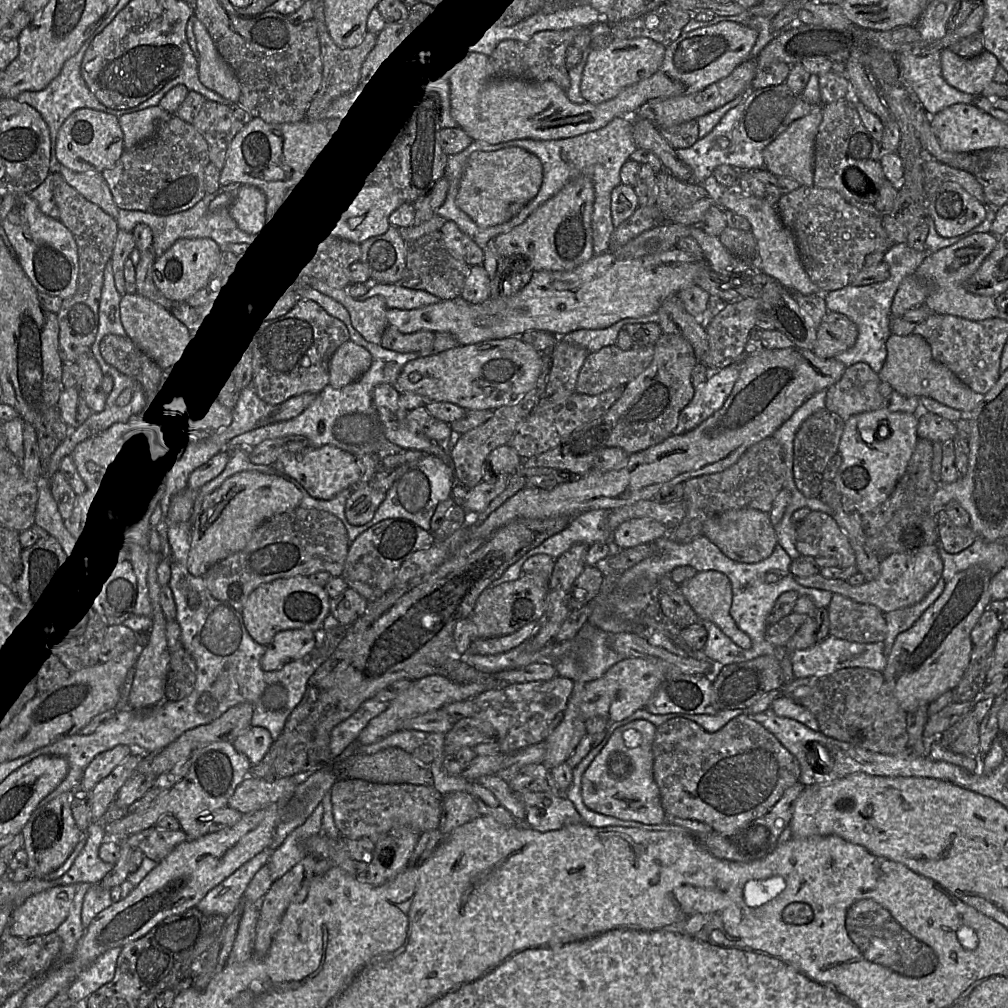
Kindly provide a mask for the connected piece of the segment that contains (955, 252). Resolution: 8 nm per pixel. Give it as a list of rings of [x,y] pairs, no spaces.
[[[975,233],[957,243],[942,248],[934,253],[928,253],[915,275],[932,284],[931,293],[925,300],[933,314],[947,314],[972,321],[982,321],[998,317],[995,299],[970,293],[966,290],[966,281],[980,267],[982,262],[997,247],[998,238],[988,233]]]

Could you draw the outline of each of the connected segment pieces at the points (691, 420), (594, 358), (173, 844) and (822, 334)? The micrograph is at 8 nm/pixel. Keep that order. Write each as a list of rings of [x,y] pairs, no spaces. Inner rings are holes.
[[[739,362],[712,371],[710,377],[694,390],[690,403],[680,412],[673,435],[698,427],[723,407],[740,376]]]
[[[611,345],[589,353],[578,375],[576,393],[598,395],[612,388],[624,387],[651,364],[653,357],[653,346],[633,346],[629,350],[621,350],[616,345]]]
[[[155,826],[126,838],[131,847],[140,849],[146,857],[156,863],[160,863],[187,839],[186,834],[181,829],[177,831],[160,830]]]
[[[829,312],[817,327],[814,354],[822,359],[835,358],[852,348],[858,337],[856,324],[847,316]]]

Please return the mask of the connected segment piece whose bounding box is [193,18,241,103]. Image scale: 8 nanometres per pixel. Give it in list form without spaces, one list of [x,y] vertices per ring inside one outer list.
[[[196,18],[193,25],[198,50],[198,77],[208,89],[231,103],[239,100],[239,81],[229,64],[219,54],[208,30]]]

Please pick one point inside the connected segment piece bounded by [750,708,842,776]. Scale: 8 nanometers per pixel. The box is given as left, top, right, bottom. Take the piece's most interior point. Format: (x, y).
(799, 740)

